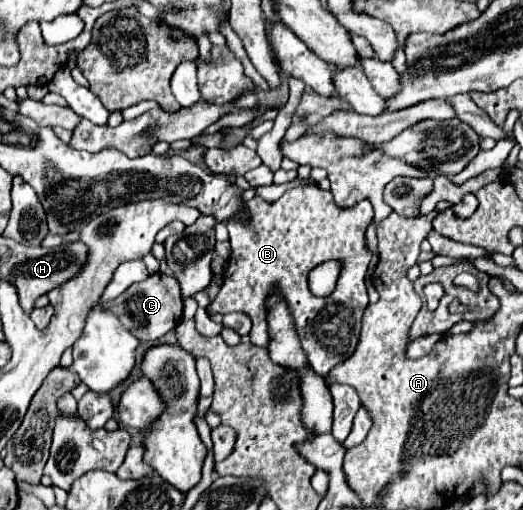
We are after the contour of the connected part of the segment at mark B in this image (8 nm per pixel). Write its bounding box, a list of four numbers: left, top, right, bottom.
[207,185,373,377]

